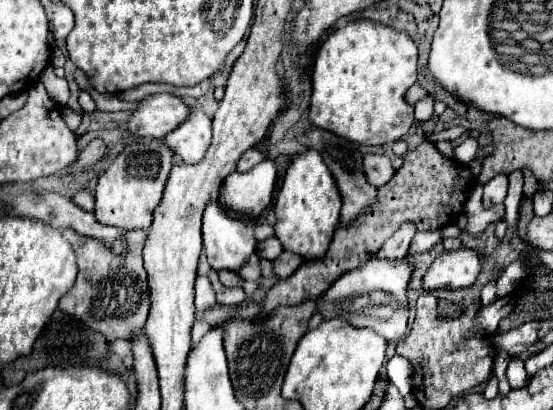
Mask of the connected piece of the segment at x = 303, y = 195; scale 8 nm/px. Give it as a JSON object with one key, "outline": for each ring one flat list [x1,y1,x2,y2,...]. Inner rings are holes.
{"outline":[[307,150,297,156,287,168,283,186,275,200,275,236,283,250,299,254,303,260,321,260,333,240,333,232,339,226,341,196,333,184,333,176,317,150]]}

